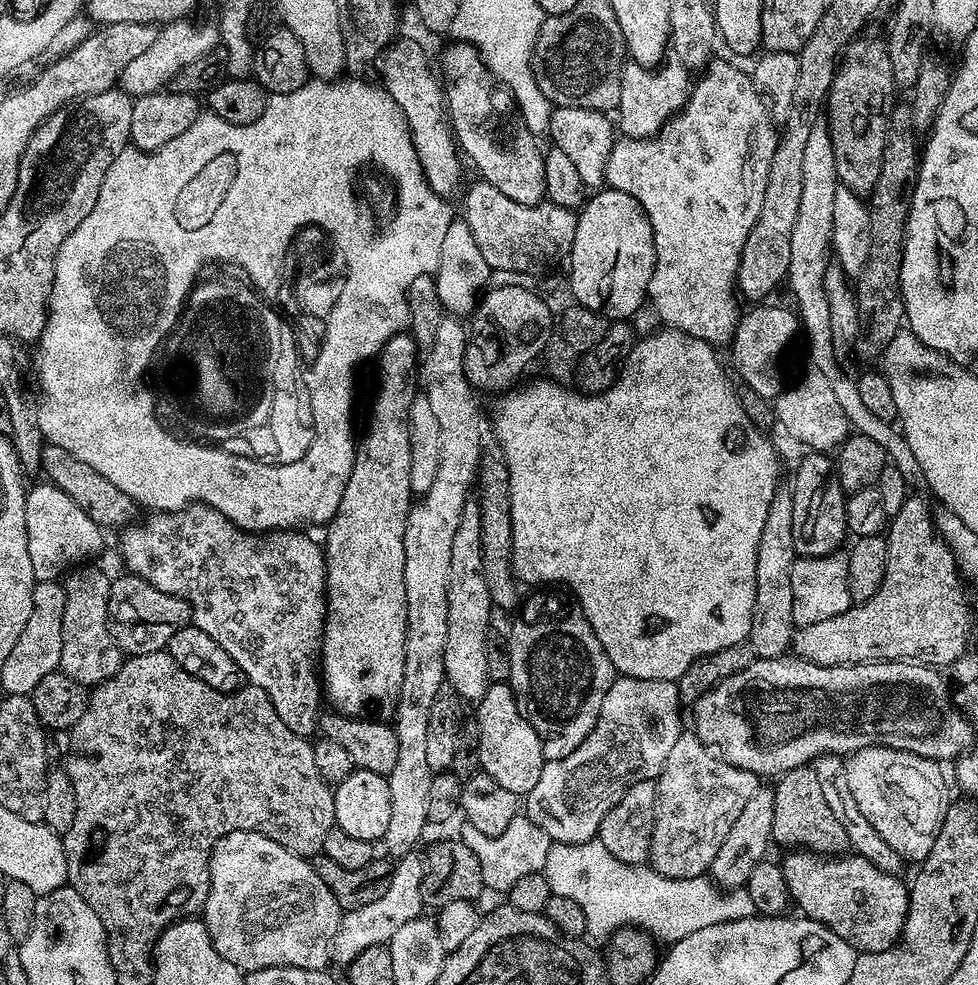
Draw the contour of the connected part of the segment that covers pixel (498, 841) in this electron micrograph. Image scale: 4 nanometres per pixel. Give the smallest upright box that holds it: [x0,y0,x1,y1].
[458,812,554,894]

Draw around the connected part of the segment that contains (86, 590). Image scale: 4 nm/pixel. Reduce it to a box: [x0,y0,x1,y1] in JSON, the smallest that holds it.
[59,566,126,686]

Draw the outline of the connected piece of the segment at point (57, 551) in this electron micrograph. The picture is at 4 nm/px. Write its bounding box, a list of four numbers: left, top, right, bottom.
[26,482,105,581]

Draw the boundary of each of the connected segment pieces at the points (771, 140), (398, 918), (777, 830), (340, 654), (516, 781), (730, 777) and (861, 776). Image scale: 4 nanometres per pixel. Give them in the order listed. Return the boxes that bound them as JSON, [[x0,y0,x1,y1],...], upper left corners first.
[[604,58,778,346],[332,850,426,966],[771,766,849,856],[318,331,418,718],[474,682,545,798],[648,731,758,878],[844,744,946,861]]

